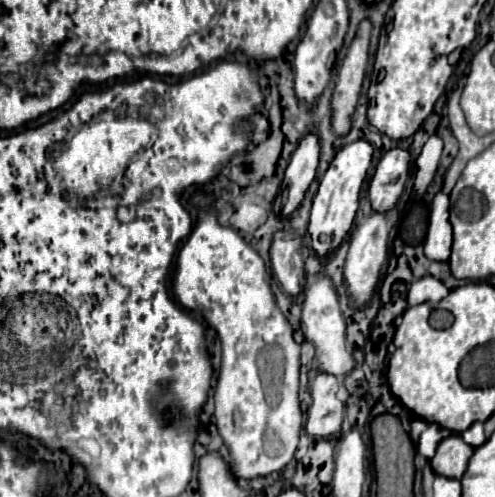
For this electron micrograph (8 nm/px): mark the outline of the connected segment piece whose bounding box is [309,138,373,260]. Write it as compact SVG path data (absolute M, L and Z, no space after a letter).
M361 138L351 144L345 144L335 152L333 162L329 164L327 172L323 174L319 182L319 190L317 190L317 196L313 198L313 208L311 208L309 234L311 234L313 248L321 260L327 260L329 256L333 256L333 252L339 248L339 244L343 242L343 238L353 226L355 212L359 206L359 190L371 166L371 158L373 158L371 142Z

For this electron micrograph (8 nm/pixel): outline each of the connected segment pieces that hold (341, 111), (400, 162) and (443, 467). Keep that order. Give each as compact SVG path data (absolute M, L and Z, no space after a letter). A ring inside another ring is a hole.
M365 18L363 22L359 22L357 34L351 46L347 48L347 54L337 72L333 88L333 132L337 136L345 136L351 128L351 116L357 106L369 58L371 28L371 20Z
M391 148L389 152L383 154L369 186L373 210L389 212L391 208L395 208L395 202L399 200L403 186L409 178L409 170L411 156L407 150Z
M459 434L447 436L439 446L435 456L431 458L431 466L435 474L459 480L467 470L469 458L473 456L473 446L469 446Z

